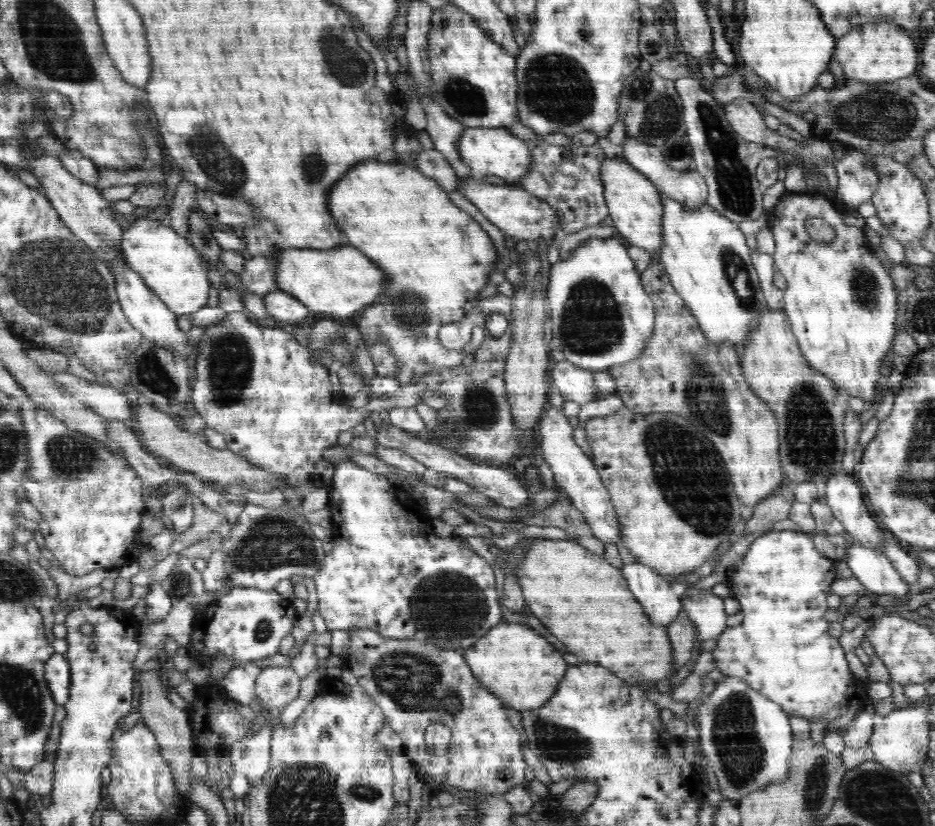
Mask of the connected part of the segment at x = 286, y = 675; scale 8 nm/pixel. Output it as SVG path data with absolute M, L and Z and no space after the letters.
M291 666L265 667L255 680L255 696L263 708L282 710L289 702L298 698L300 681L301 678Z

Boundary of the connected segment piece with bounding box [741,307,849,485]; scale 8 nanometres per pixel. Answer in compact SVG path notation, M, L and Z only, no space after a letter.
M768 307L757 318L757 322L759 323L747 334L745 340L744 354L741 358L744 379L754 394L766 401L766 405L776 415L781 467L787 480L794 483L813 480L823 485L828 477L842 470L842 456L847 446L842 424L849 408L849 396L844 391L838 391L838 387L830 378L808 365L784 310L772 310Z

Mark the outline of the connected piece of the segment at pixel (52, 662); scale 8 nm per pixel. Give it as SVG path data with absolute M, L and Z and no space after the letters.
M52 654L44 669L44 676L57 706L66 704L70 688L70 665L63 654Z

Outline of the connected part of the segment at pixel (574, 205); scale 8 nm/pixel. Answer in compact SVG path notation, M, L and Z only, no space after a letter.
M574 142L567 146L540 143L531 150L531 155L532 164L517 185L554 208L564 236L601 224L608 216L609 210L600 179L602 162L607 157L598 142L593 146L582 146Z

